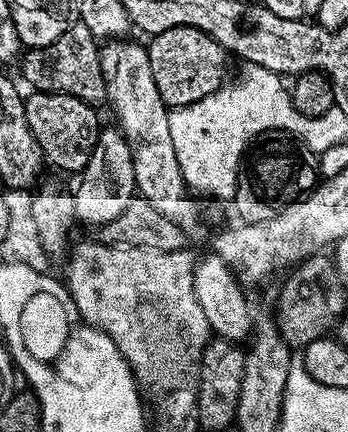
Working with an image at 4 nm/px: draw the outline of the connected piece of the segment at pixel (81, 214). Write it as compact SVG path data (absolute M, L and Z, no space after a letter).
M101 129L98 140L94 144L94 152L84 165L79 175L80 183L74 189L77 219L91 228L105 226L112 220L118 220L122 212L126 212L126 204L137 197L138 191L134 180L134 160L130 156L130 144L126 144L124 135L119 129Z

